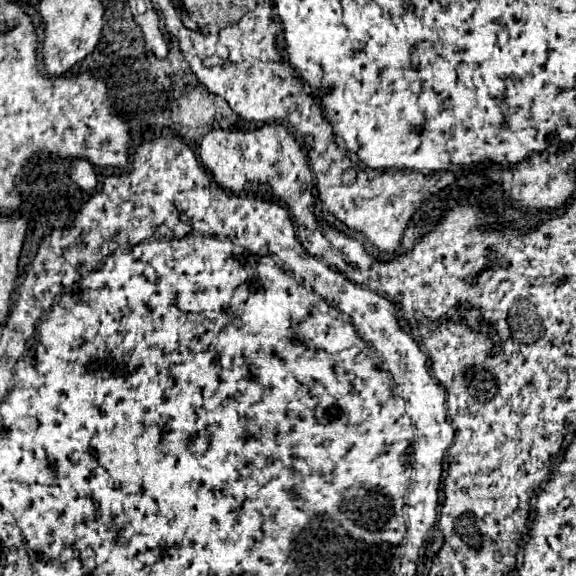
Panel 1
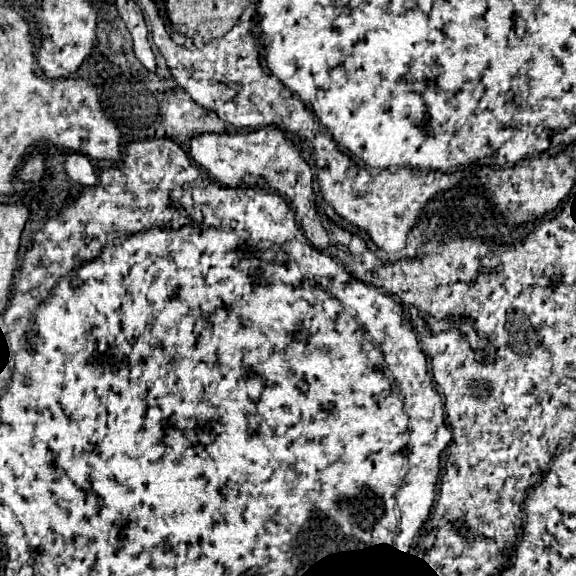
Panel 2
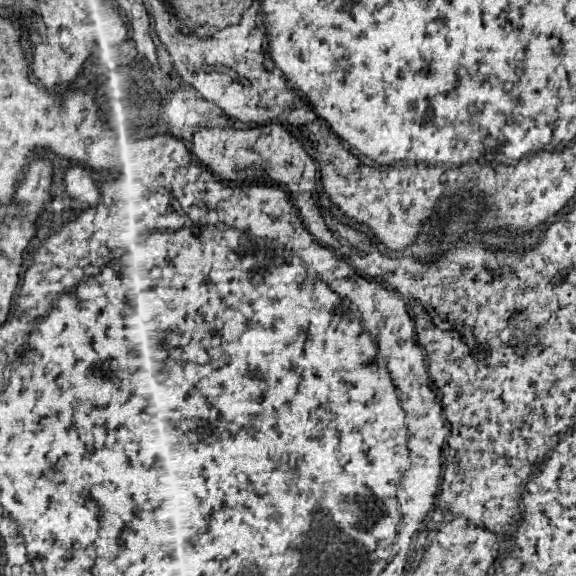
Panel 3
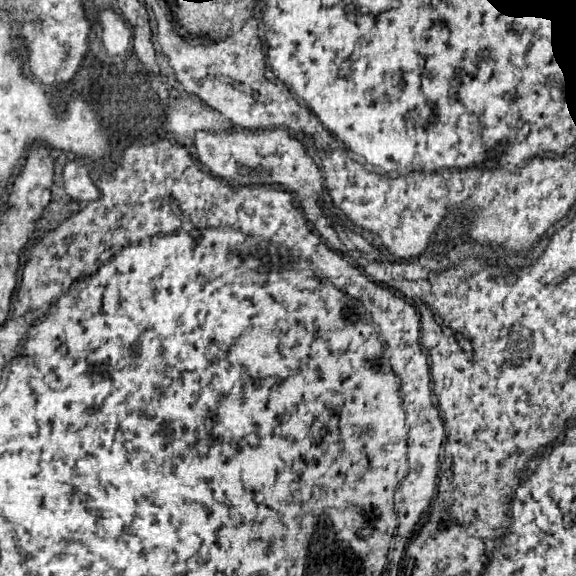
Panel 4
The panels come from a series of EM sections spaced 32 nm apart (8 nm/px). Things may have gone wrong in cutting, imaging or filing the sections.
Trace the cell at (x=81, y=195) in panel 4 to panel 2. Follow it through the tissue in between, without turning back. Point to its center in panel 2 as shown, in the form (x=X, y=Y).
(x=77, y=165)

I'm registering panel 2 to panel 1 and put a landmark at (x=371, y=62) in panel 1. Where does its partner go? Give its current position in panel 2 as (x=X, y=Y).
(x=368, y=63)

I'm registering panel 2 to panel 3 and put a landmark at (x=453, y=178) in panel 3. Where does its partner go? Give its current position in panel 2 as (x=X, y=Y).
(x=447, y=184)

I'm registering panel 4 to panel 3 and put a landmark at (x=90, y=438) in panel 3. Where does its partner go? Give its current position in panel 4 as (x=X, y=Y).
(x=86, y=438)

